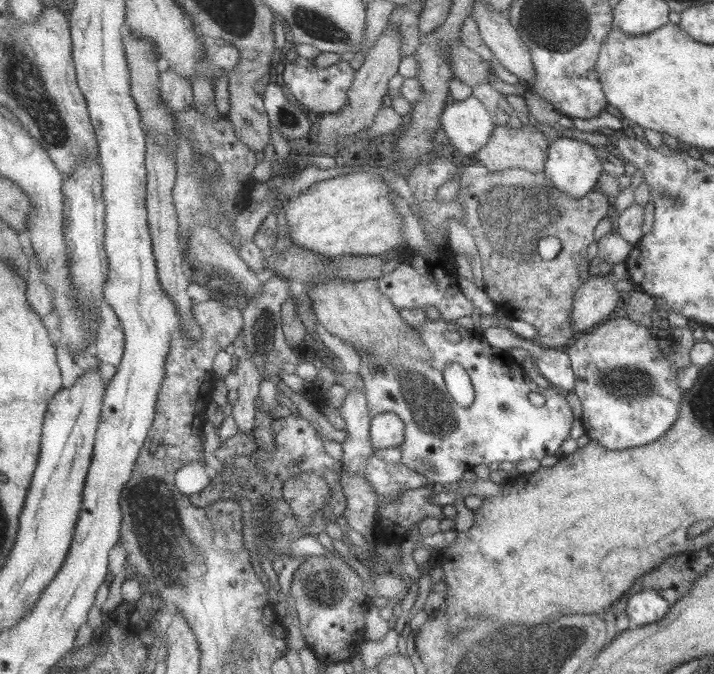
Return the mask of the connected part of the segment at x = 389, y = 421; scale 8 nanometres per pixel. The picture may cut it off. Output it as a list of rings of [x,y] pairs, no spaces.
[[[383,413],[372,419],[371,438],[376,450],[401,446],[407,438],[405,421],[395,413]]]

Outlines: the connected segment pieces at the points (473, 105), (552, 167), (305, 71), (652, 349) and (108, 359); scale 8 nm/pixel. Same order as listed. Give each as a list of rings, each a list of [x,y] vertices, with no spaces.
[[[471,95],[445,106],[440,124],[457,156],[465,154],[467,158],[472,158],[487,145],[495,129],[491,112],[480,99]]]
[[[566,137],[555,138],[548,145],[543,172],[551,186],[561,194],[567,194],[569,198],[583,198],[585,194],[595,190],[603,173],[595,147]]]
[[[298,55],[294,61],[285,62],[282,78],[298,103],[312,113],[339,113],[350,105],[349,93],[356,79],[357,62],[341,60],[337,64],[321,68],[314,60]]]
[[[612,316],[604,323],[597,325],[590,332],[585,332],[574,337],[565,347],[565,351],[569,357],[570,368],[575,375],[572,392],[577,396],[581,403],[581,407],[583,408],[579,420],[584,429],[584,434],[588,436],[589,441],[595,441],[607,450],[621,450],[633,448],[634,446],[643,446],[648,442],[656,441],[657,438],[659,438],[673,424],[673,422],[675,422],[675,419],[678,417],[679,402],[681,401],[683,392],[677,384],[676,376],[678,370],[672,365],[672,362],[669,362],[667,358],[661,354],[657,338],[658,336],[653,336],[649,333],[649,329],[646,326],[631,320],[627,316]]]
[[[103,298],[100,304],[101,321],[96,340],[97,356],[103,363],[117,367],[126,351],[126,334],[123,323],[109,301]]]

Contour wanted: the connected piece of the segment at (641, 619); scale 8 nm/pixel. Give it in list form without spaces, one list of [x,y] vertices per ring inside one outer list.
[[[635,587],[629,592],[629,600],[626,604],[628,620],[633,628],[651,625],[667,615],[669,603],[655,589],[640,589]]]

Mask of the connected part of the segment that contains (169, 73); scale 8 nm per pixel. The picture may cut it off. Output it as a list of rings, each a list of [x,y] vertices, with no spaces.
[[[169,66],[160,74],[162,95],[173,111],[186,111],[196,102],[192,82],[178,70]]]

